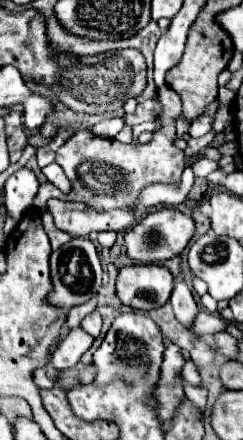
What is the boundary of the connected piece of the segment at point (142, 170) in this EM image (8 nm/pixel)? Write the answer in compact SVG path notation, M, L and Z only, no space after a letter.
M170 86L158 88L160 102L162 102L162 114L160 122L162 128L154 132L154 140L150 144L122 144L112 138L100 138L94 136L90 130L80 130L72 134L56 152L56 164L62 166L68 180L72 182L72 192L68 196L62 196L62 192L50 184L44 182L38 188L38 194L34 198L34 208L42 212L46 208L46 202L50 198L78 198L86 206L94 210L114 210L114 208L132 208L128 202L134 202L138 198L138 192L156 182L168 182L176 184L182 176L182 170L186 168L186 156L182 150L172 146L172 140L176 138L176 116L180 114L180 98Z

